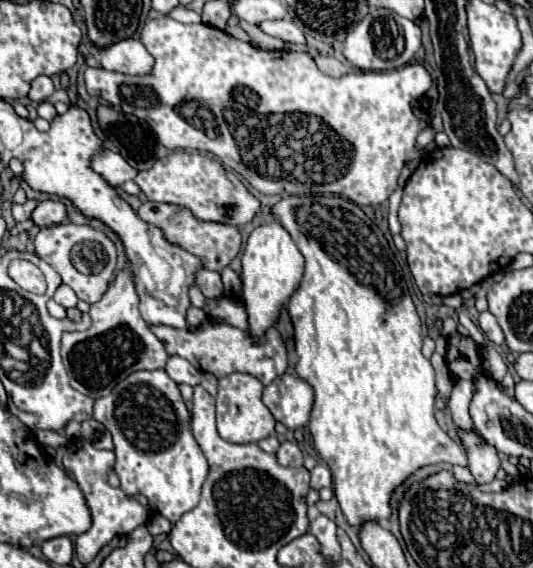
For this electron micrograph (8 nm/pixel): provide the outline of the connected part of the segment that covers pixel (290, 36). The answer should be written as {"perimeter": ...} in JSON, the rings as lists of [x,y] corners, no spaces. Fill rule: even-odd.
{"perimeter":[[[290,20],[262,22],[260,28],[262,28],[266,34],[270,34],[270,36],[274,36],[274,38],[280,38],[280,40],[284,40],[284,42],[288,42],[288,44],[304,44],[304,46],[306,46],[306,36],[304,36],[304,32],[302,32],[294,22],[290,22]]]}

